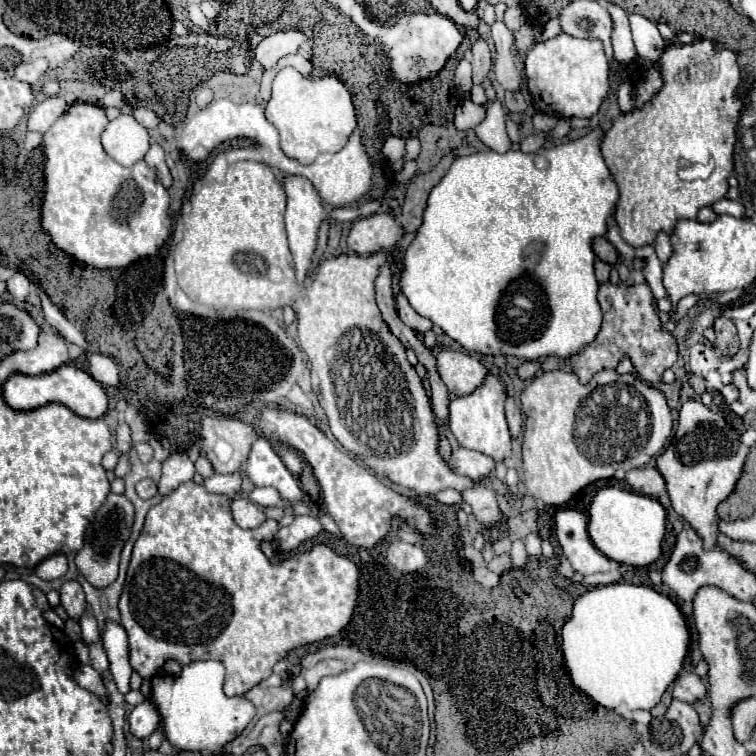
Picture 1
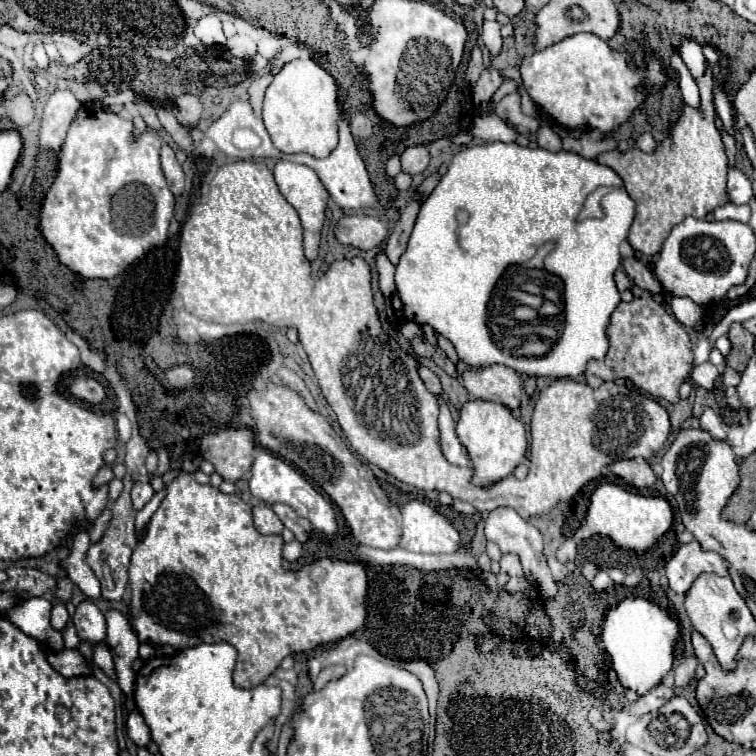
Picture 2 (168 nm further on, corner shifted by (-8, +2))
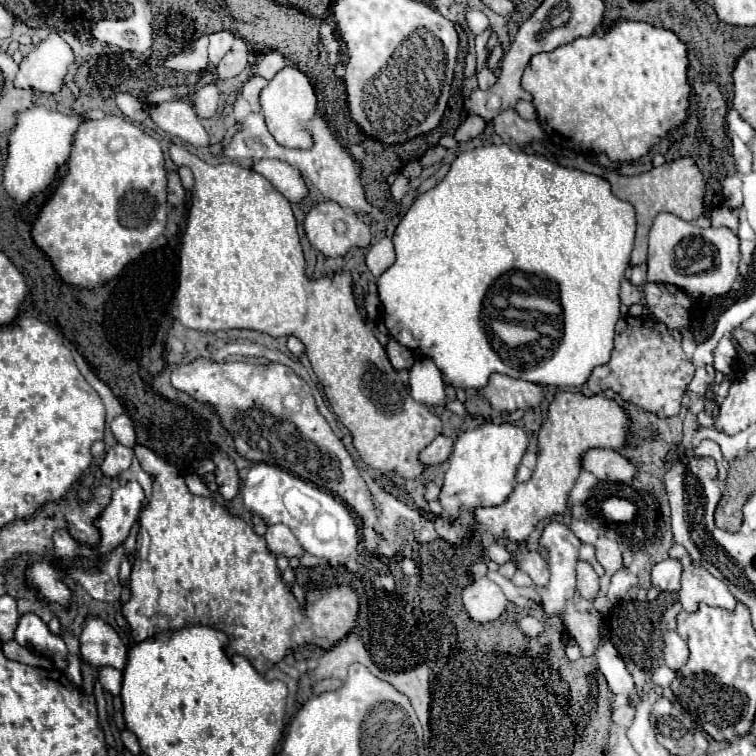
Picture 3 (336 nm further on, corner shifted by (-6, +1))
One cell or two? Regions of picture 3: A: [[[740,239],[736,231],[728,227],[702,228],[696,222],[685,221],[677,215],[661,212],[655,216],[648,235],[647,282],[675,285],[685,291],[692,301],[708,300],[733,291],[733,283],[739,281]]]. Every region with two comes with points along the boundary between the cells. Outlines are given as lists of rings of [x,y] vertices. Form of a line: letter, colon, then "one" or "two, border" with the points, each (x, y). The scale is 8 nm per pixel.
A: one

